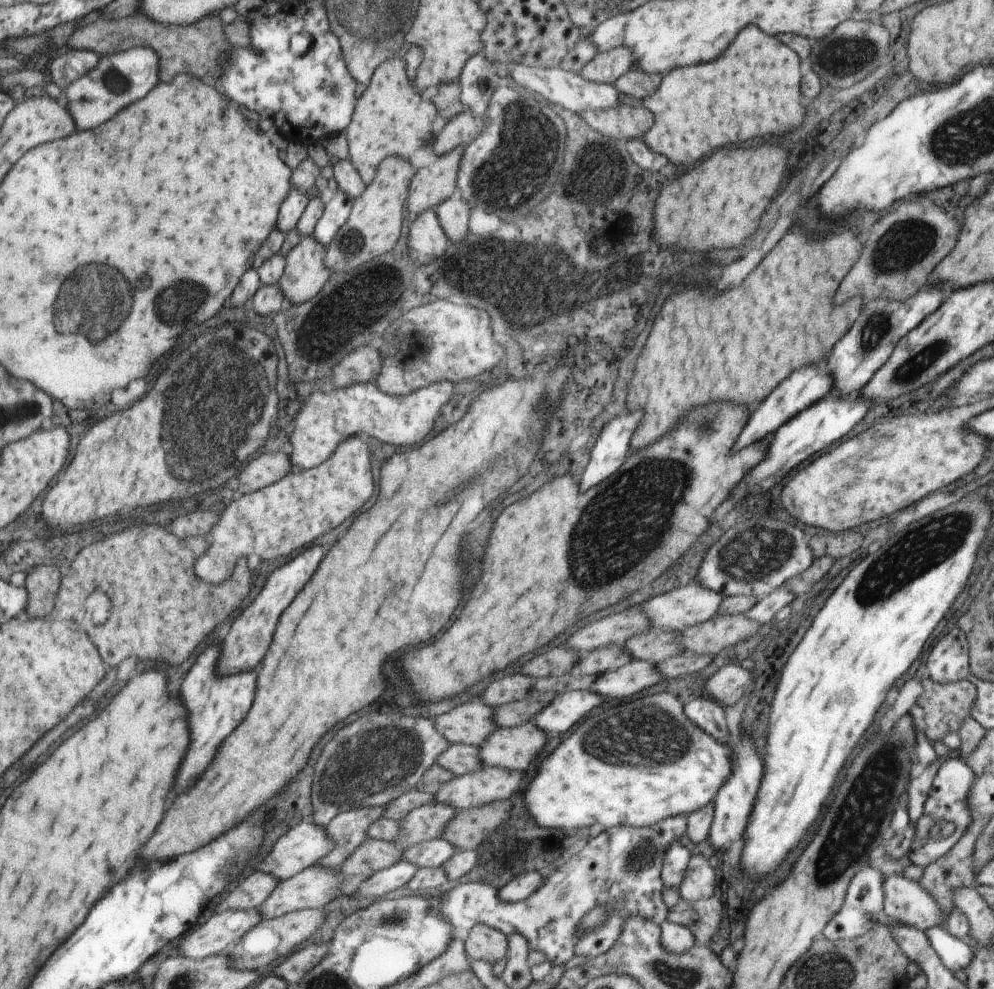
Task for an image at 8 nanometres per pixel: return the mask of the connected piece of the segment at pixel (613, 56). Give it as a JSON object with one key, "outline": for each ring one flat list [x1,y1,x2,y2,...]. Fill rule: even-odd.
{"outline":[[616,47,606,52,598,52,585,64,580,74,586,80,614,84,622,74,635,67,630,48]]}

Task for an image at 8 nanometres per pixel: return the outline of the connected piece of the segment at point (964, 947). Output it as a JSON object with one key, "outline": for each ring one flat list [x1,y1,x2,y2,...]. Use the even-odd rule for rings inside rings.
{"outline":[[940,926,928,928,924,934,950,973,964,971,964,968,970,964,974,954,972,954,969,940,955,938]]}

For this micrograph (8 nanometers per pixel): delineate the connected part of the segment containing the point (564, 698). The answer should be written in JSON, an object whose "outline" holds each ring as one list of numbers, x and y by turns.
{"outline":[[583,689,556,693,546,708,532,716,531,722,542,732,556,735,570,730,592,708,600,706,605,700,600,694]]}

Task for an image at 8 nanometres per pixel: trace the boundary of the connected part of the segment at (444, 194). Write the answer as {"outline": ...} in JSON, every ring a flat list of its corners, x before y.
{"outline":[[456,147,438,157,432,166,416,170,406,204,412,218,428,209,434,210,454,194,463,151,464,147]]}

